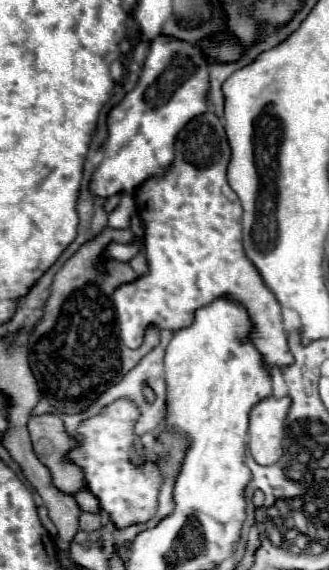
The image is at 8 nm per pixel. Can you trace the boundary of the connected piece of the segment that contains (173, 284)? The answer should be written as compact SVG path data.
M204 113L194 117L176 139L176 159L174 165L166 171L164 177L148 179L134 193L138 203L138 215L146 225L146 261L148 273L138 277L132 283L124 283L114 293L114 305L118 313L118 327L124 345L142 345L144 333L150 325L158 329L168 329L176 333L178 329L186 329L194 321L194 313L200 307L210 305L216 299L230 299L240 303L250 317L252 331L248 339L260 351L262 361L268 369L286 369L292 365L294 357L288 351L286 333L282 327L280 303L272 295L272 291L264 285L256 267L246 259L242 249L242 205L236 193L230 189L226 181L226 165L230 161L230 147L220 119L214 113Z

